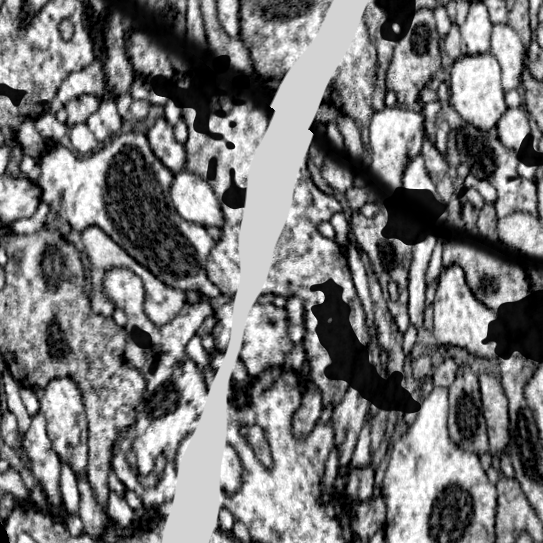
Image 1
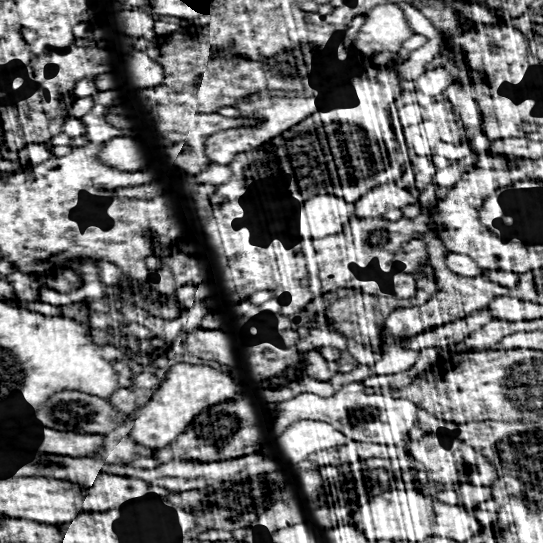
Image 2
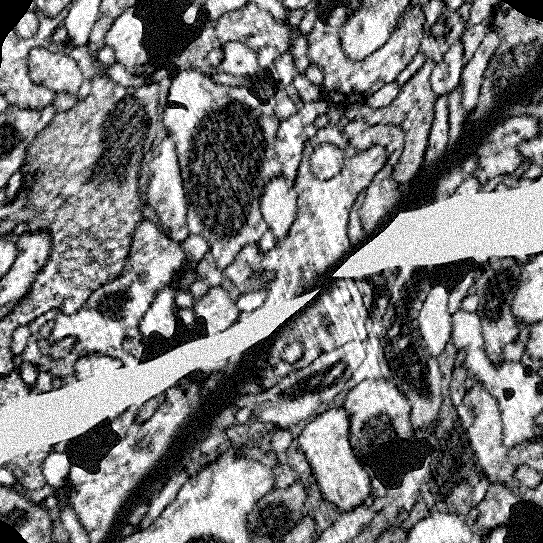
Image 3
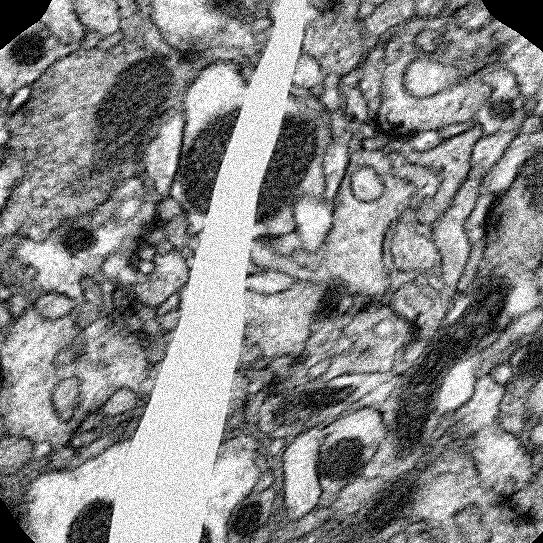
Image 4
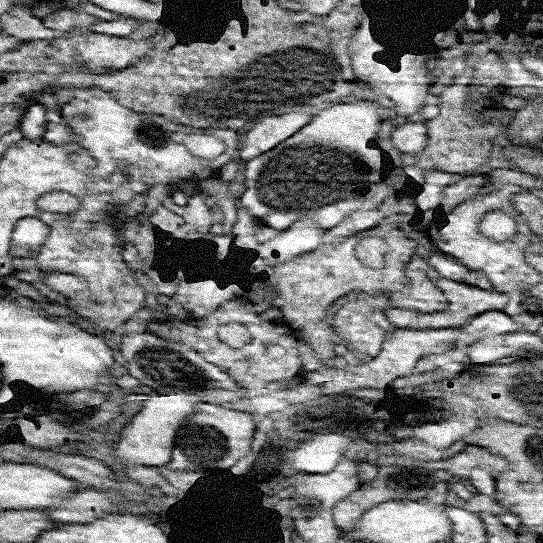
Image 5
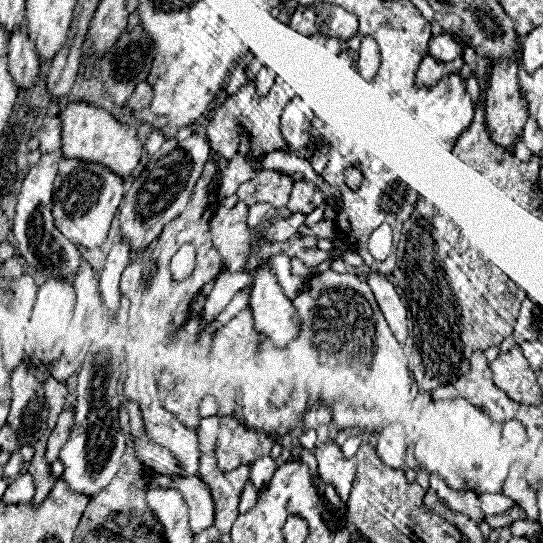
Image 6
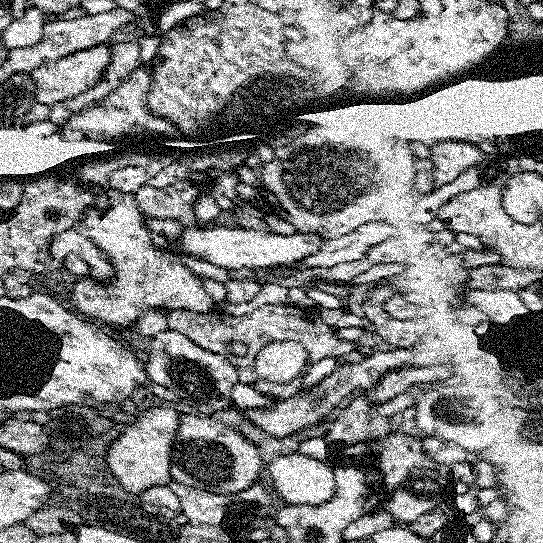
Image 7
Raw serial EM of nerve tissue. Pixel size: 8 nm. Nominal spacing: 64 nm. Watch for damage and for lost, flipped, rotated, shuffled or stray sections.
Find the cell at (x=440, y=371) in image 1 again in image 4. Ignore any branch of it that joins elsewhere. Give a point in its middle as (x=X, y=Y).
(x=268, y=479)

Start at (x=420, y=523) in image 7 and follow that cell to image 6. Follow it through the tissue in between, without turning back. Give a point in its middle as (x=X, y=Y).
(x=5, y=439)

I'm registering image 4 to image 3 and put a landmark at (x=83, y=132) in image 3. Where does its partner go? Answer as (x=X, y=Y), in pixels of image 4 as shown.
(x=102, y=73)

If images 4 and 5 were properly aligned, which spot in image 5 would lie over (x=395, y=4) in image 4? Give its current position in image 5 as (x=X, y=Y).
(x=527, y=155)

